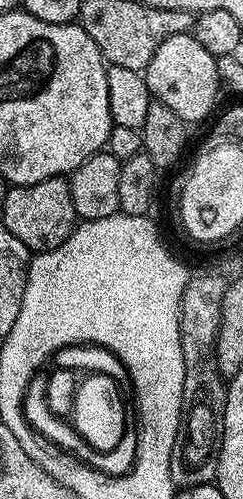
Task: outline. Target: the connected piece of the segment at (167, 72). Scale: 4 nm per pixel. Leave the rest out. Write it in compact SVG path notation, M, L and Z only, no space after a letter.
M191 33L172 35L155 49L151 61L143 72L149 93L156 102L175 109L186 124L193 125L209 115L209 110L217 103L219 88L216 75L216 58Z

